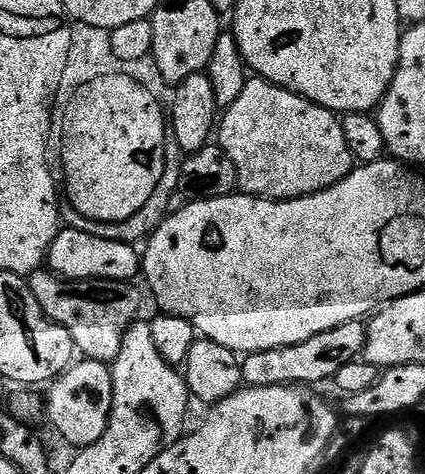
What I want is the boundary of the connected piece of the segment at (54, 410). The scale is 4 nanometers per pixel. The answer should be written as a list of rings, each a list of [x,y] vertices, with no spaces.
[[[76,361],[50,383],[48,390],[51,391],[45,394],[45,418],[55,425],[56,432],[60,434],[58,437],[66,445],[76,448],[92,446],[105,436],[113,408],[113,376],[108,363]]]

